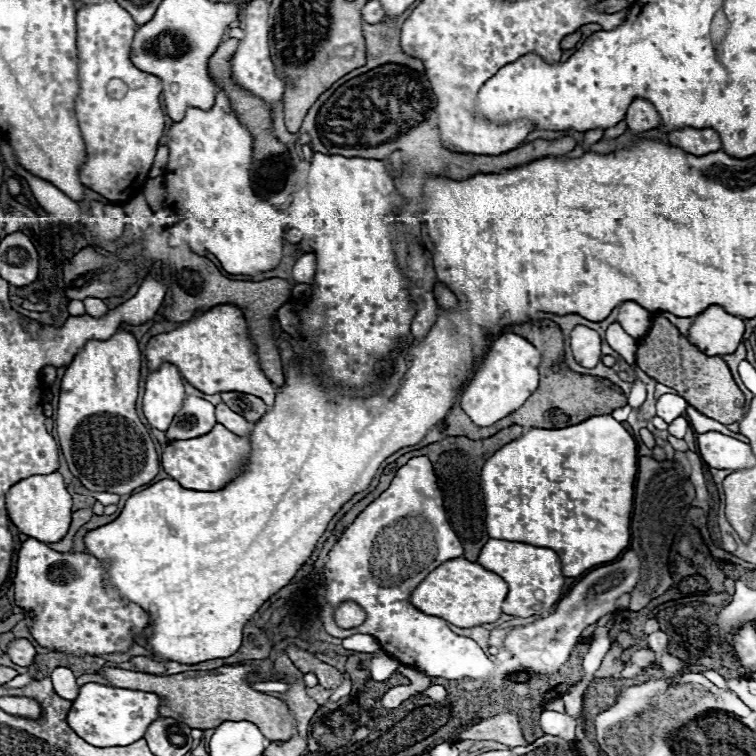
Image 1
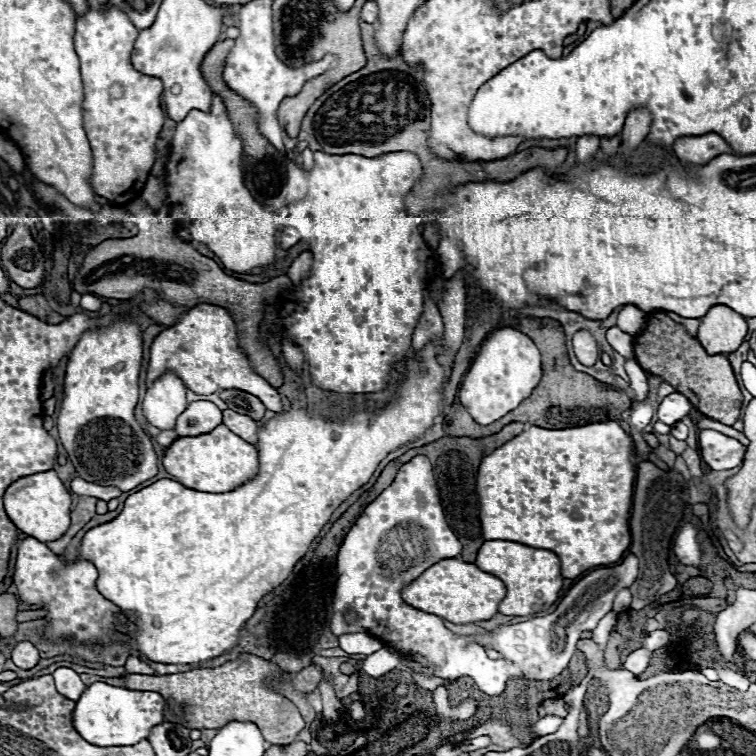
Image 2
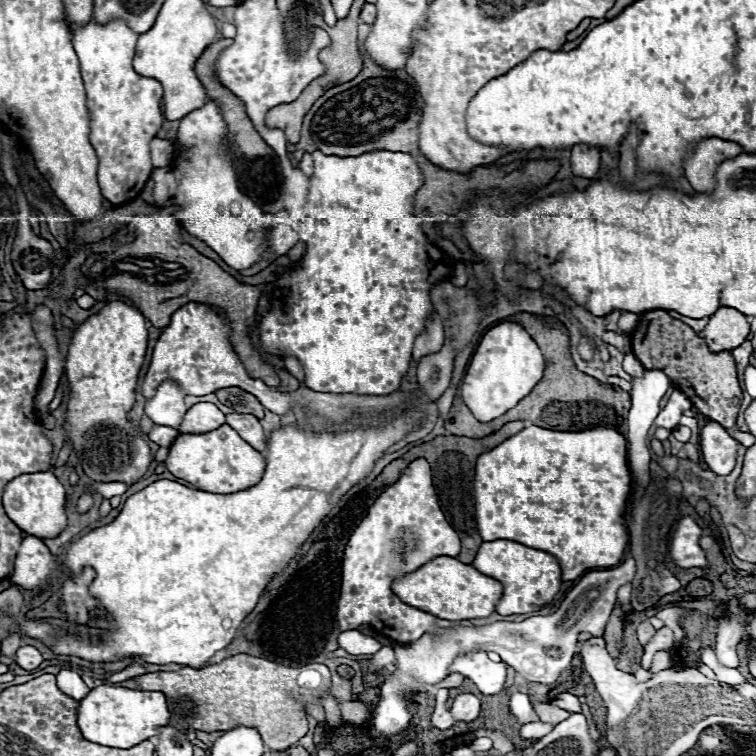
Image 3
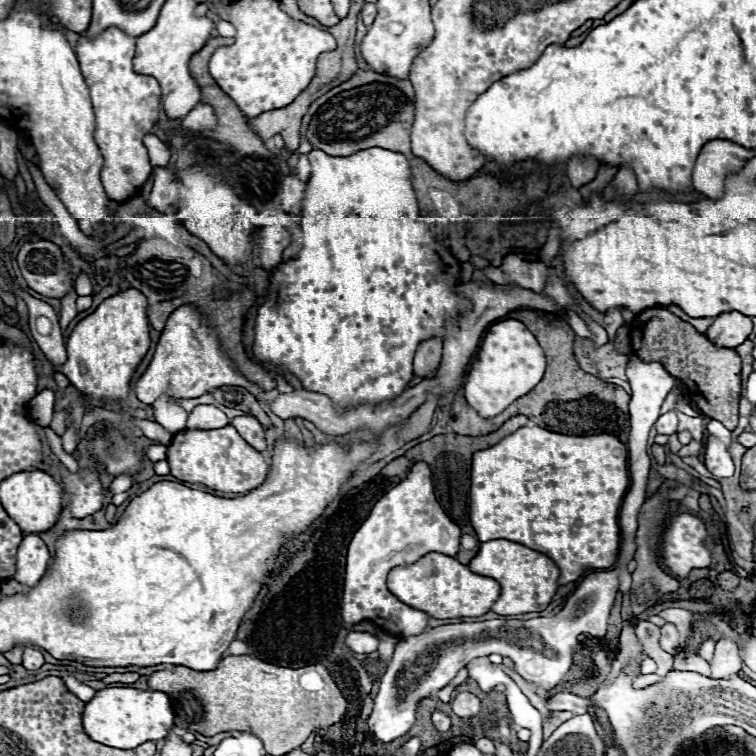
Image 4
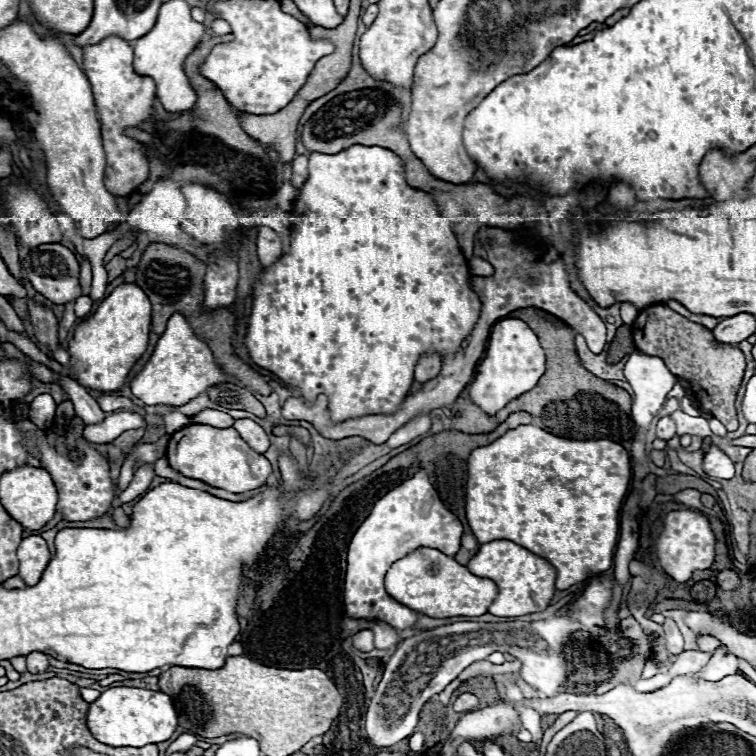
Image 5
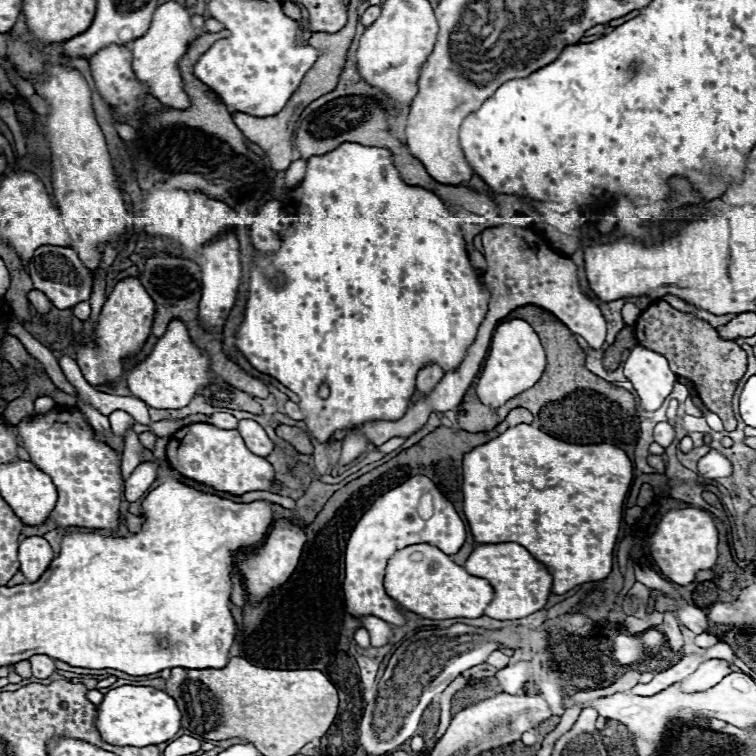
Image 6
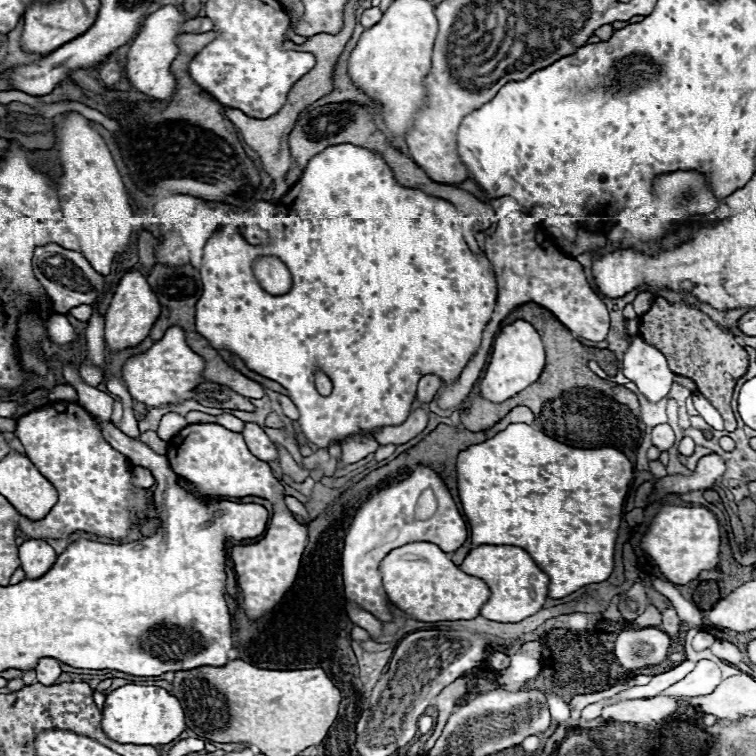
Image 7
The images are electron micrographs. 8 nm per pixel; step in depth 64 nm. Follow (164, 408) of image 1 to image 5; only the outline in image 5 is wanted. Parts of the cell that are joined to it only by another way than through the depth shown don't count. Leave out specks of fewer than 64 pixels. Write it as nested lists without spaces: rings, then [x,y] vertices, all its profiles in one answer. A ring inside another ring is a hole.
[[[168,412],[162,416],[164,428],[168,434],[174,434],[174,430],[180,430],[182,426],[188,426],[191,423],[191,417],[184,416],[180,412]]]

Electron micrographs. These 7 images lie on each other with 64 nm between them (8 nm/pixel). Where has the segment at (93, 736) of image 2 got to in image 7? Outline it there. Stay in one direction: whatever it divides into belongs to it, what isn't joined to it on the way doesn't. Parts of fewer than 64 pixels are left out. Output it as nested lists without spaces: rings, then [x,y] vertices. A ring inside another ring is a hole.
[[[126,684],[106,696],[102,712],[102,730],[120,744],[162,746],[174,742],[186,730],[186,720],[176,696],[172,696],[164,688]]]

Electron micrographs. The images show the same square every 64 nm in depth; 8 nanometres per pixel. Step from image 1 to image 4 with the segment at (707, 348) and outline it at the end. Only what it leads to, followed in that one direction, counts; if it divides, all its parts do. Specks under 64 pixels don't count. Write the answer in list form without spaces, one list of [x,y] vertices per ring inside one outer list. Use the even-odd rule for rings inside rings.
[[[726,312],[714,318],[706,336],[720,348],[736,348],[752,334],[752,318],[740,312]]]

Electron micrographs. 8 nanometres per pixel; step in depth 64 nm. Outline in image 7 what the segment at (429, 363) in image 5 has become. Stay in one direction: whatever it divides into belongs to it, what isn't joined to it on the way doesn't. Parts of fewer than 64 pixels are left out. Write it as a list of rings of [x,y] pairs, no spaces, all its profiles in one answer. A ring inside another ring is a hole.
[[[434,374],[422,376],[420,382],[418,382],[418,396],[416,396],[418,402],[420,404],[430,404],[434,400],[436,392],[440,390],[440,386],[442,386],[442,382],[440,382],[438,376],[434,376]]]

